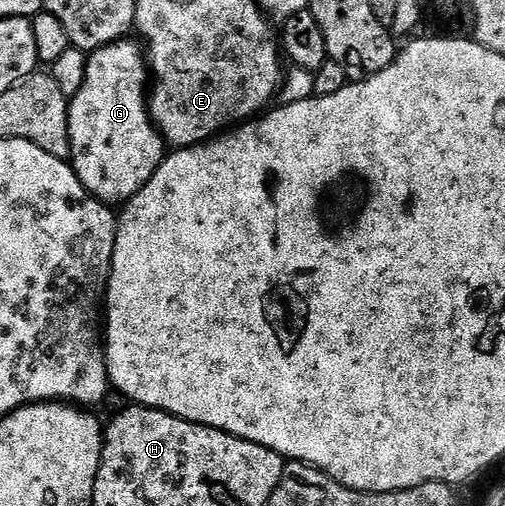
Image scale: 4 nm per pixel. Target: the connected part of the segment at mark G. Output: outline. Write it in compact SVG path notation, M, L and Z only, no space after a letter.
M123 40L87 57L84 84L69 99L70 157L80 184L107 204L125 204L160 168L168 147L150 120L148 58L137 41Z

